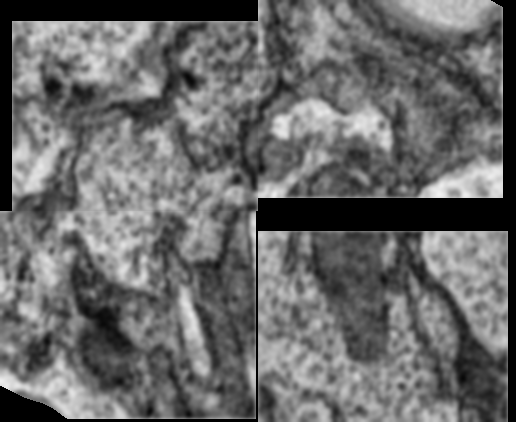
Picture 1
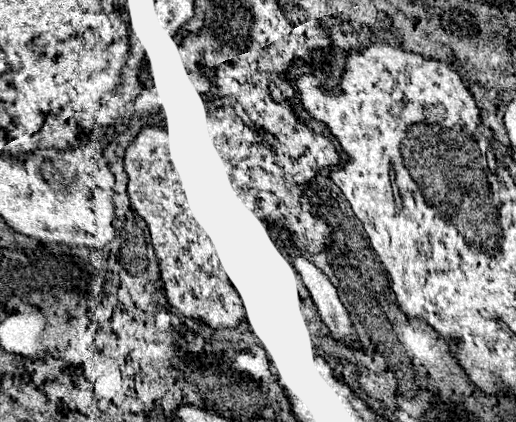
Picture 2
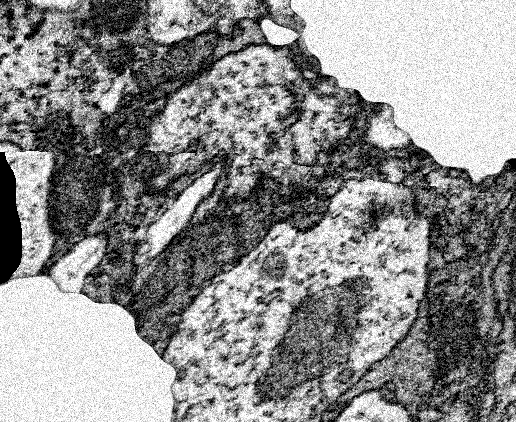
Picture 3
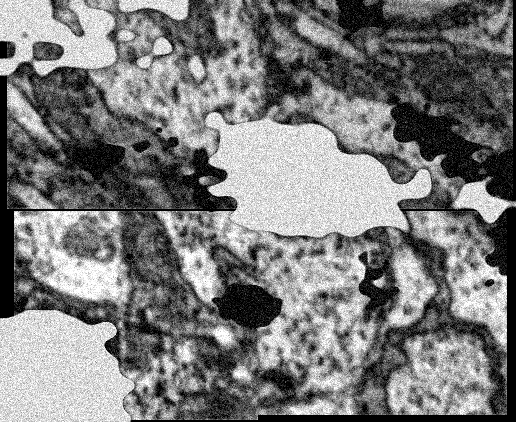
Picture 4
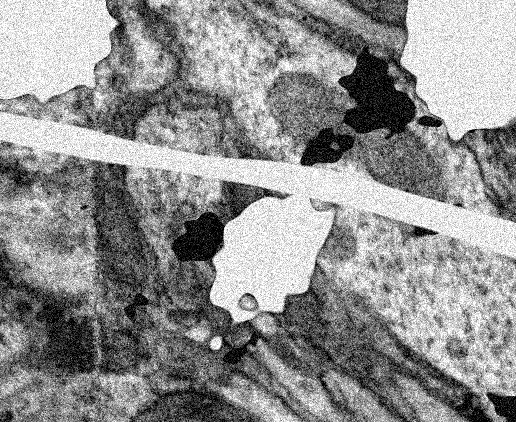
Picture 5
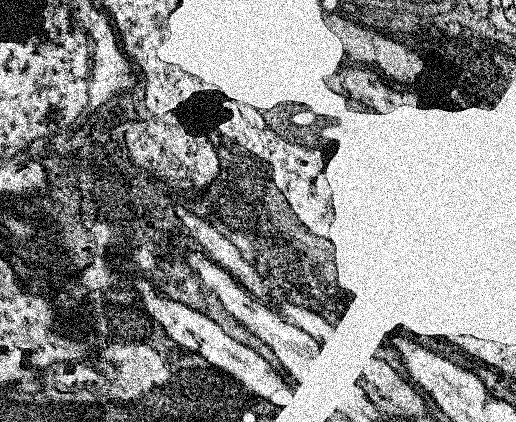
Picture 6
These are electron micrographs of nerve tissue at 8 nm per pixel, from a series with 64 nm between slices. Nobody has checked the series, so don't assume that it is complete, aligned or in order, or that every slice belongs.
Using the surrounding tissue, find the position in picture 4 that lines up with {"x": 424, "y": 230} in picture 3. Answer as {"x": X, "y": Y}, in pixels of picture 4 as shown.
{"x": 332, "y": 96}

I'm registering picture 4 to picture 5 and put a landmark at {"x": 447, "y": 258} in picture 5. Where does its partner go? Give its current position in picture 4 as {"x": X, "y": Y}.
{"x": 209, "y": 51}

